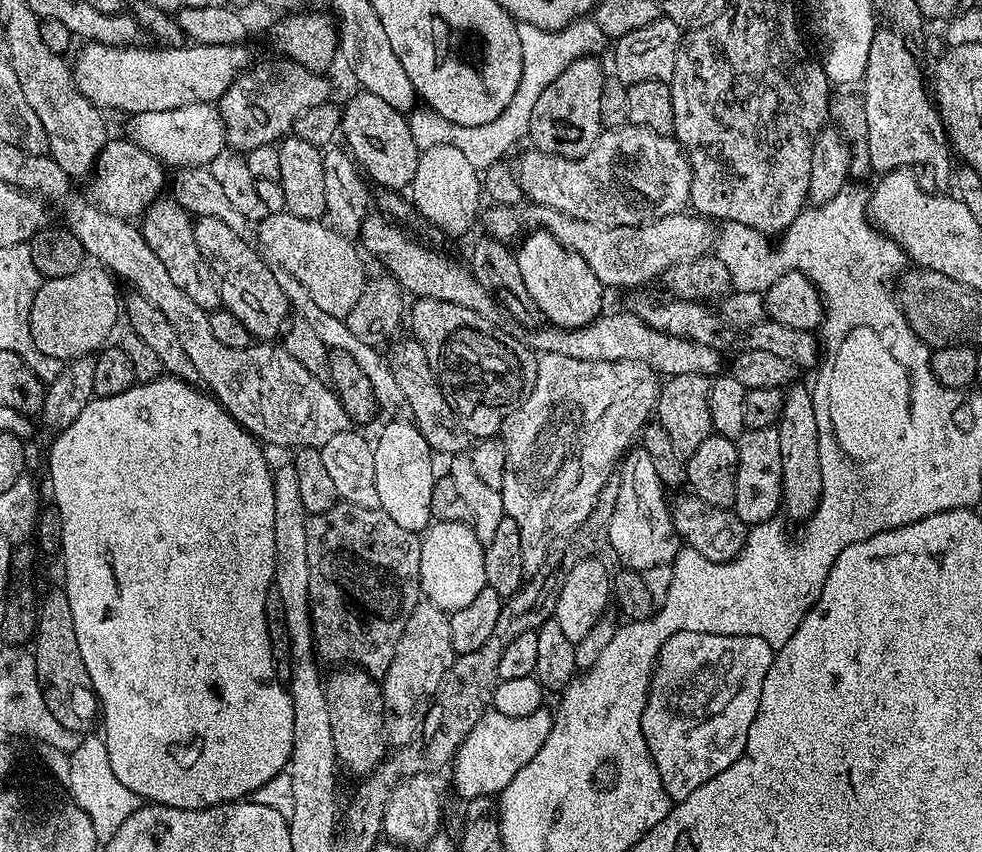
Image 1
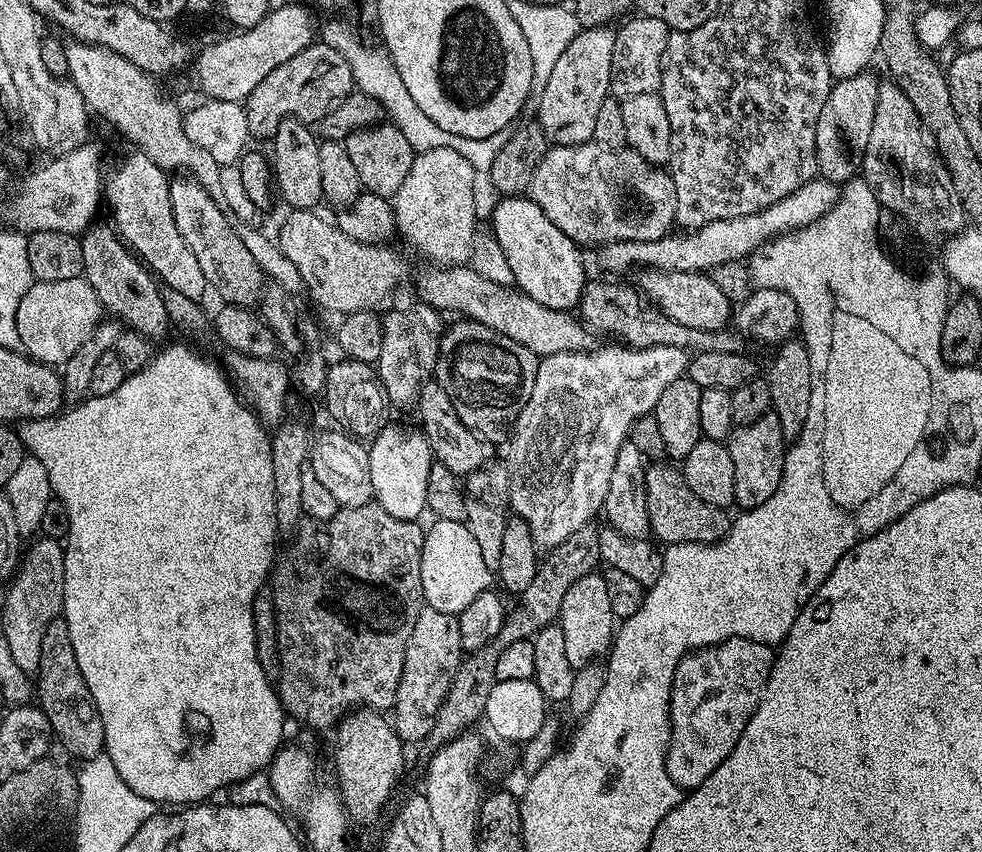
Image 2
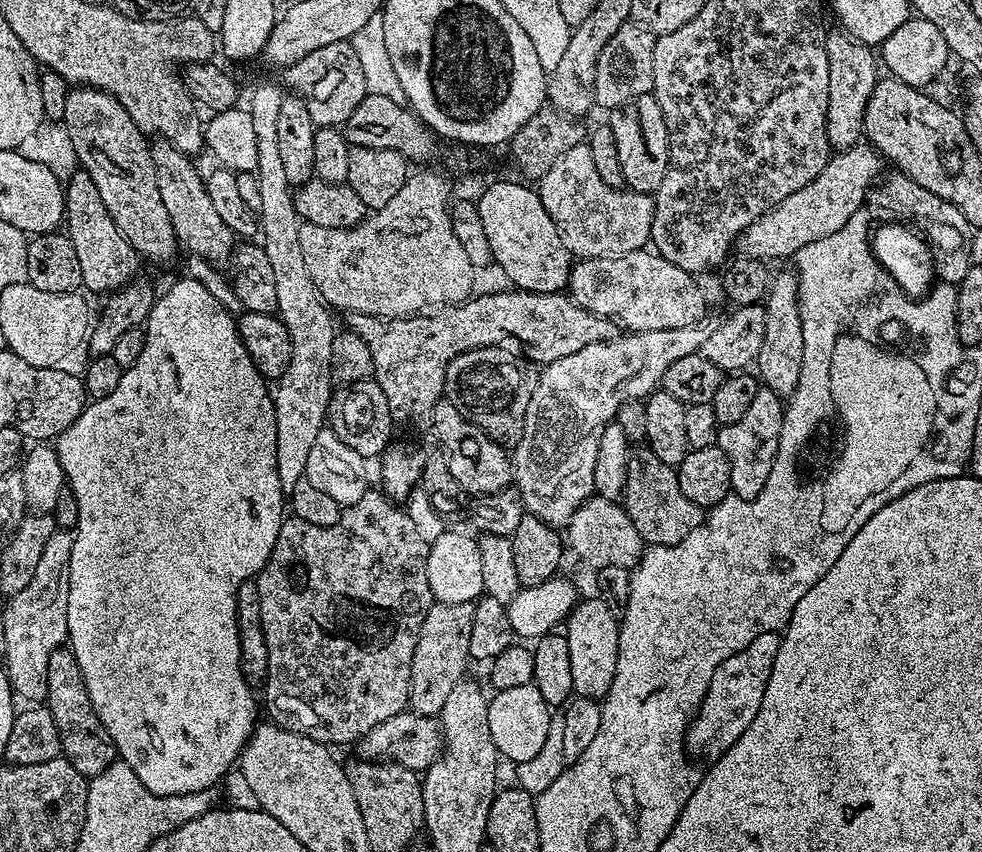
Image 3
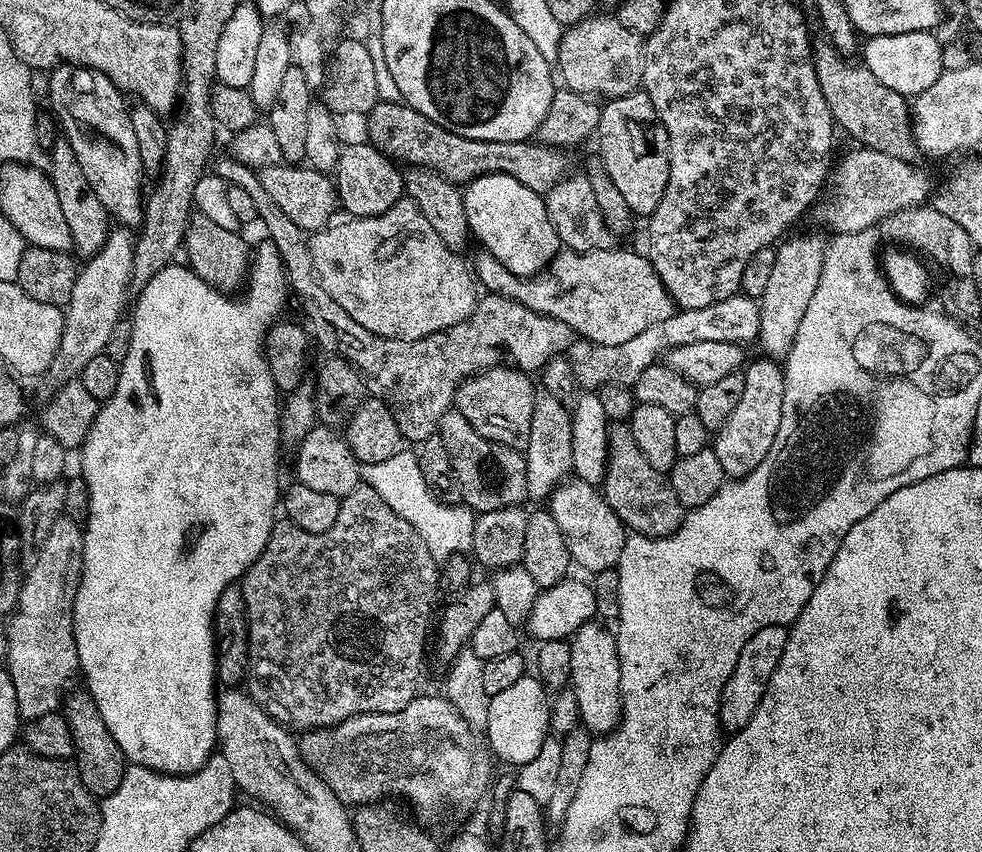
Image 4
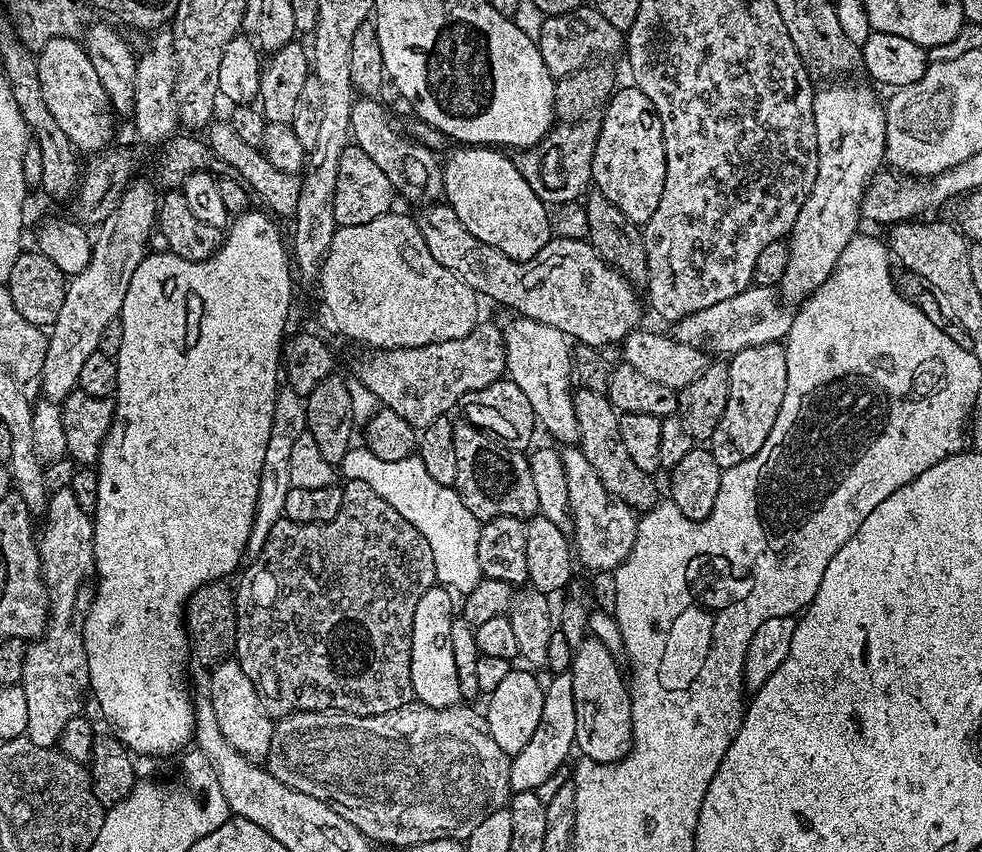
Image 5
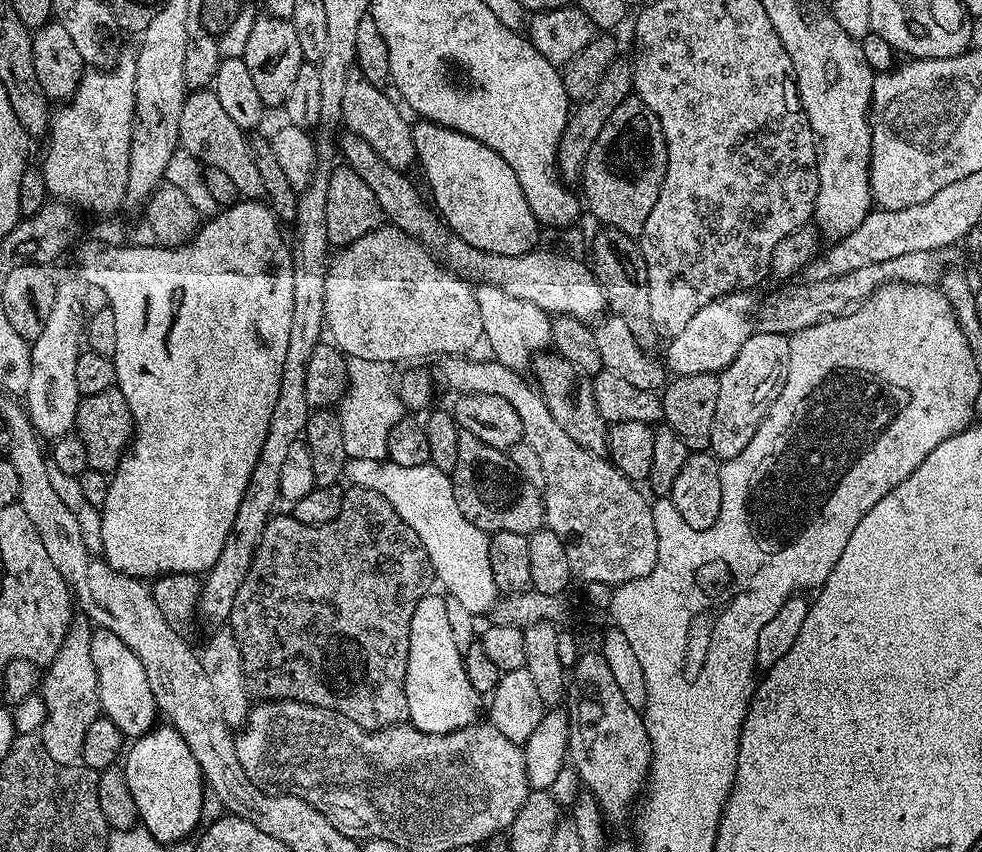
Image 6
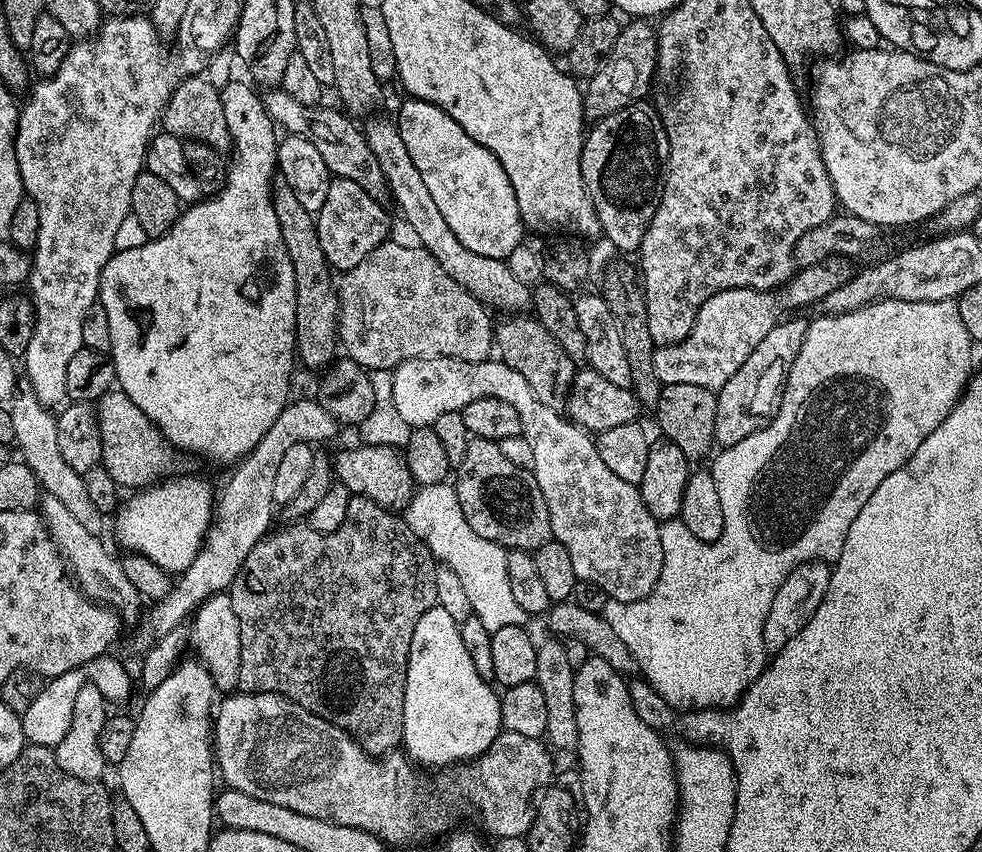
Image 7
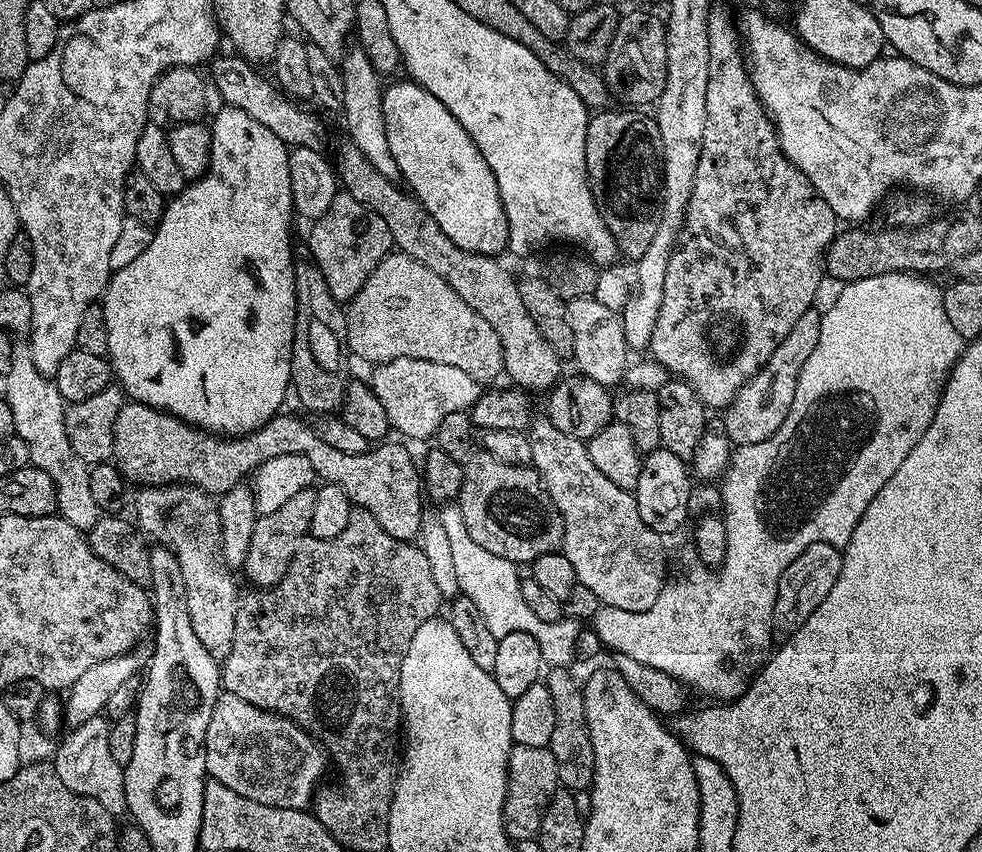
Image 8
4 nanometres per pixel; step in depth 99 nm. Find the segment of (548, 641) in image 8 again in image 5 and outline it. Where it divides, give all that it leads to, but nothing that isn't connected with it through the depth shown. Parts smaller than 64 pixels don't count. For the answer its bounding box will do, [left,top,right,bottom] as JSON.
[338,446,482,594]

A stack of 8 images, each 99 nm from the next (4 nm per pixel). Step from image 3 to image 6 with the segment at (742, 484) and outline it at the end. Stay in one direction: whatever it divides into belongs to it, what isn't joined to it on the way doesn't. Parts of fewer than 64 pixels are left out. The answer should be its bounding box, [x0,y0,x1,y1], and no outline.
[710,331,790,462]

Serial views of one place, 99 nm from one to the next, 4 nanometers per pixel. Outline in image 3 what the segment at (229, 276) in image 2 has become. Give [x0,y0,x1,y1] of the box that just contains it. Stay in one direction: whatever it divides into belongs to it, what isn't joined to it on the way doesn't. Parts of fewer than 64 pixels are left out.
[150,138,233,264]

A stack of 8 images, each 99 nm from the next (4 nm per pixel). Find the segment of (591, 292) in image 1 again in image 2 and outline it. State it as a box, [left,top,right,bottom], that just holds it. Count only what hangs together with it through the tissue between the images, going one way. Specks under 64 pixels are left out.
[490,195,586,312]

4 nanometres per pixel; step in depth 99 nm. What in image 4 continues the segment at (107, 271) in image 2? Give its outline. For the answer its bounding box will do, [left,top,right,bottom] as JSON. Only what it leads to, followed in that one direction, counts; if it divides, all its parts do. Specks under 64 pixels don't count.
[46,138,110,258]

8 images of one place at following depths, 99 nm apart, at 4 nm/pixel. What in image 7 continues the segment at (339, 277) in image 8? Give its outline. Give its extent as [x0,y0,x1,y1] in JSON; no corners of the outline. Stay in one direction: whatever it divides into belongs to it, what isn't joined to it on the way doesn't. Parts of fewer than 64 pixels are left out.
[315,176,389,274]

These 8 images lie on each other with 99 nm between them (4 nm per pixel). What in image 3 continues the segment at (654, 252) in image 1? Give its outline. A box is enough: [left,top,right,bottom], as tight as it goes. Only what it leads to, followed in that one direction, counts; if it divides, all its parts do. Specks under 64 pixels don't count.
[738,142,881,262]

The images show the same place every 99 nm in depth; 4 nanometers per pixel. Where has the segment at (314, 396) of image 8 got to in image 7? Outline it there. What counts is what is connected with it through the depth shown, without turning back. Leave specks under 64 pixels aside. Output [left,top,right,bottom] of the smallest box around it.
[272,178,340,370]

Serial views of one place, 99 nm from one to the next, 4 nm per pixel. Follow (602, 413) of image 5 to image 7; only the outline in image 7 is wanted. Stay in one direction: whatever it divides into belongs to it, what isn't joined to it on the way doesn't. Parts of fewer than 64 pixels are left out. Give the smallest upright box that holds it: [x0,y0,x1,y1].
[494,314,578,409]

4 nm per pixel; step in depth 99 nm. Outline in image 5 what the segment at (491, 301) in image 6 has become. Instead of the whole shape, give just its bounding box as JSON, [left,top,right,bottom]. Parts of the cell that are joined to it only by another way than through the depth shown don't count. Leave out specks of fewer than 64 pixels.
[502,316,576,442]

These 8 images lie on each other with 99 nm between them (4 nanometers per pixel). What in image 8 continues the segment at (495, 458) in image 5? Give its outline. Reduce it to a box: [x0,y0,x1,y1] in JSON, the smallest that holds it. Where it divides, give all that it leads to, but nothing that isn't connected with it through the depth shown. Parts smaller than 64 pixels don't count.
[458,451,564,565]

